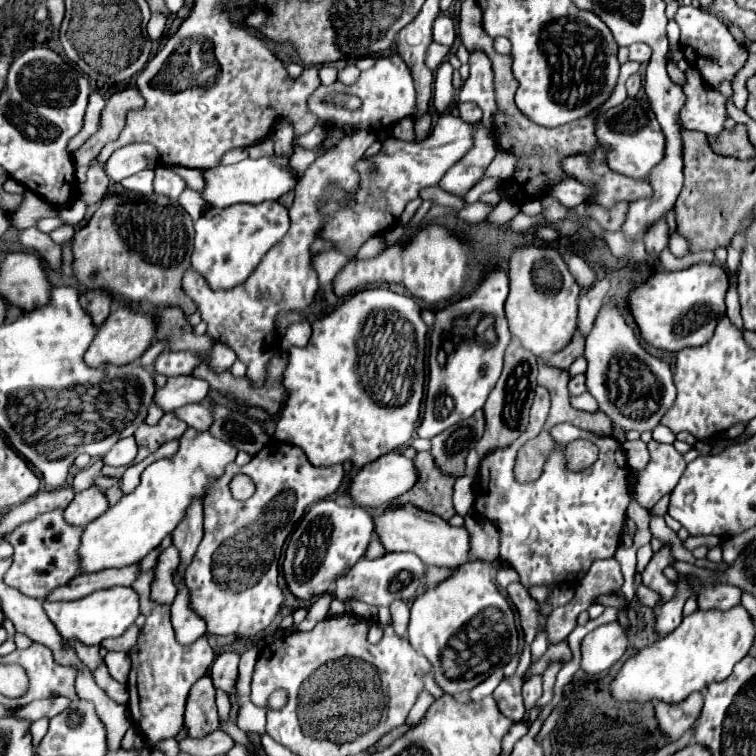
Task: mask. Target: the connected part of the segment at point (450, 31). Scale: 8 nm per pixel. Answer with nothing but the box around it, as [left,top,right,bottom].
[433,14,455,46]

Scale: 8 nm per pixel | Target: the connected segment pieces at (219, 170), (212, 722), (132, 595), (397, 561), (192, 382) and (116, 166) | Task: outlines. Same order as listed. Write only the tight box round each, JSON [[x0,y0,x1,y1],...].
[[203,156,295,206],[185,676,219,738],[43,586,139,644],[335,552,427,606],[155,376,209,412],[105,144,157,182]]

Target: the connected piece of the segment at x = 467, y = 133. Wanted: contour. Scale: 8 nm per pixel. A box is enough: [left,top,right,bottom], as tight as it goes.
[321,114,477,256]

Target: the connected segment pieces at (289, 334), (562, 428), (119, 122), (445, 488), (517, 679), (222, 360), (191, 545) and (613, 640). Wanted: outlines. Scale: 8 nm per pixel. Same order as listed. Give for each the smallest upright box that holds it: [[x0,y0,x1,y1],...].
[[285,320,311,348],[475,388,687,588],[73,88,145,166],[393,452,455,520],[493,646,531,722],[211,342,237,372],[171,504,203,578],[581,622,629,674]]

